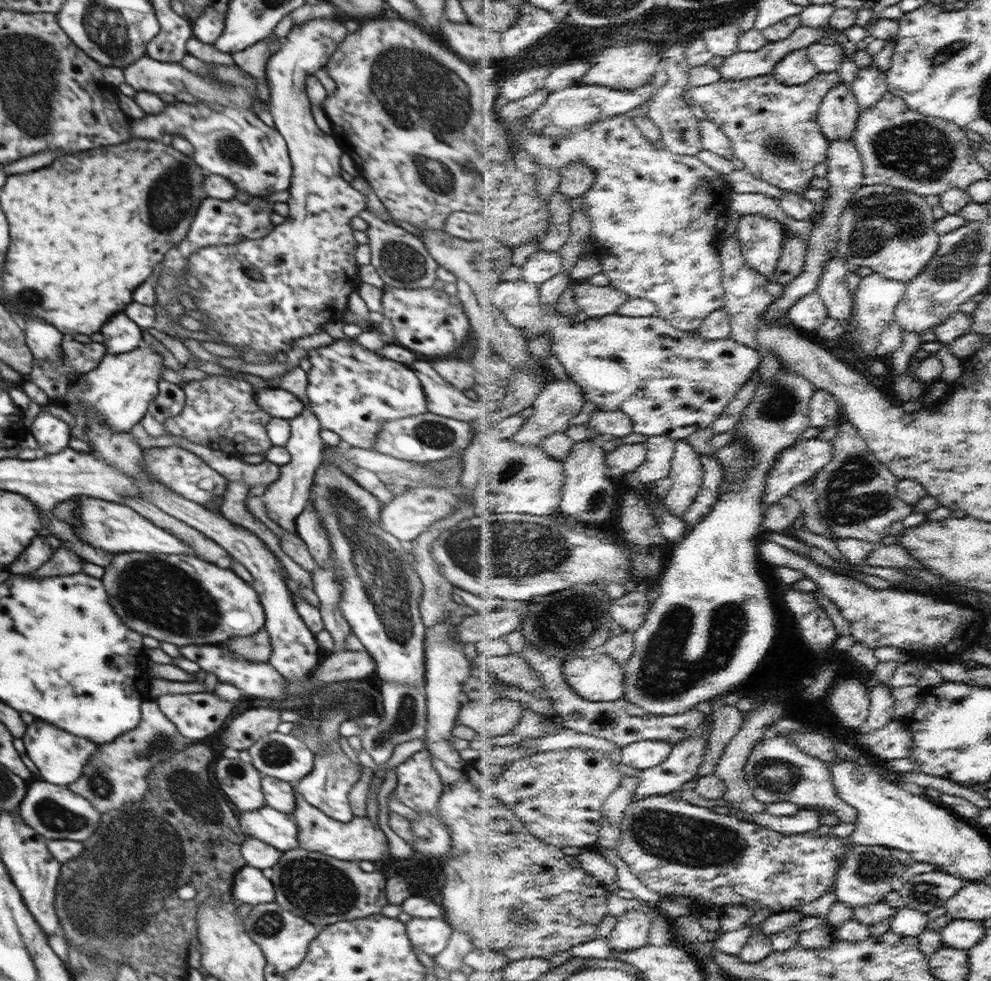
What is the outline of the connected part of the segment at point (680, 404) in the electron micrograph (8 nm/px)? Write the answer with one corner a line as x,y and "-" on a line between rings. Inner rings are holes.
523,278
503,280
489,294
489,300
504,312
514,329
520,327
531,336
548,334
552,340
551,348
556,351
572,378
580,383
587,400
605,411
627,412
636,424
636,432
646,437
670,436
678,442
711,427
738,396
744,383
762,368
765,360
760,349
742,344
732,336
722,340
706,340
699,331
676,328
659,314
642,317
617,313
578,322
574,316
560,315
557,304
548,308
543,302
541,286

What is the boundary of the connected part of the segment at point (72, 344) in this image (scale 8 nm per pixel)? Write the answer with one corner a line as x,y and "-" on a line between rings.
64,340
62,344
66,366
74,368
74,372
84,374
94,370
106,354
104,344
92,341
88,344
76,340

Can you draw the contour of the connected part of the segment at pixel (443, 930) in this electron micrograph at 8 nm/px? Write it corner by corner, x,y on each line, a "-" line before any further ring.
443,917
413,918
405,924
413,949
434,957
447,948
454,928

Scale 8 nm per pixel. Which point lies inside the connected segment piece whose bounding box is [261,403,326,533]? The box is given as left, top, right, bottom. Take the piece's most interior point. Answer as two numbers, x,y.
285,498

